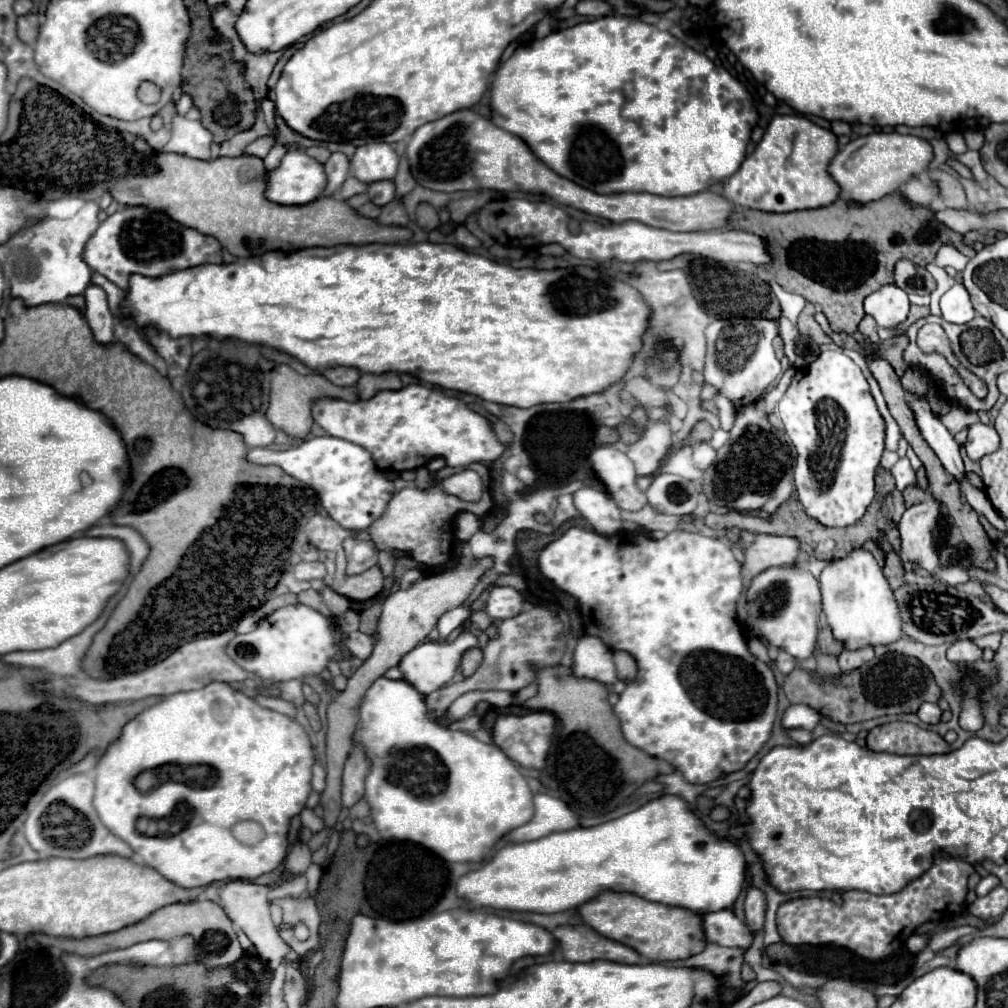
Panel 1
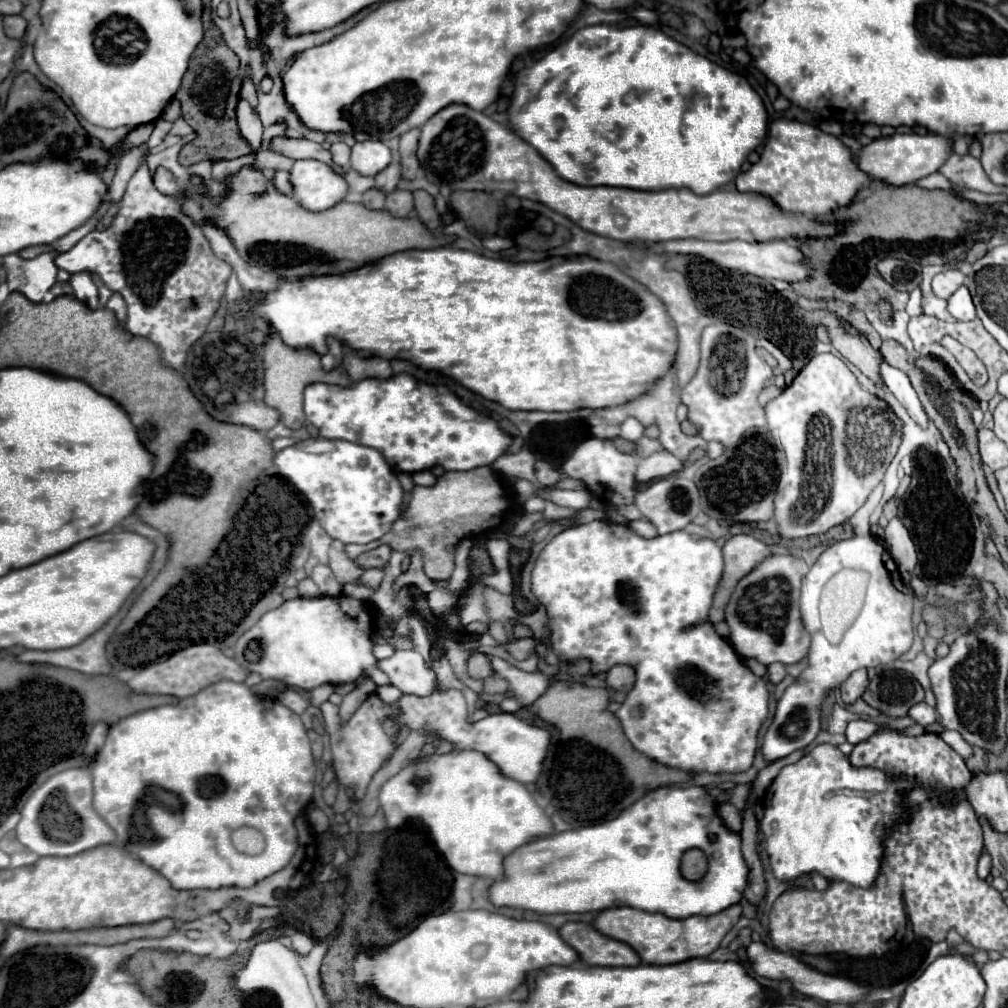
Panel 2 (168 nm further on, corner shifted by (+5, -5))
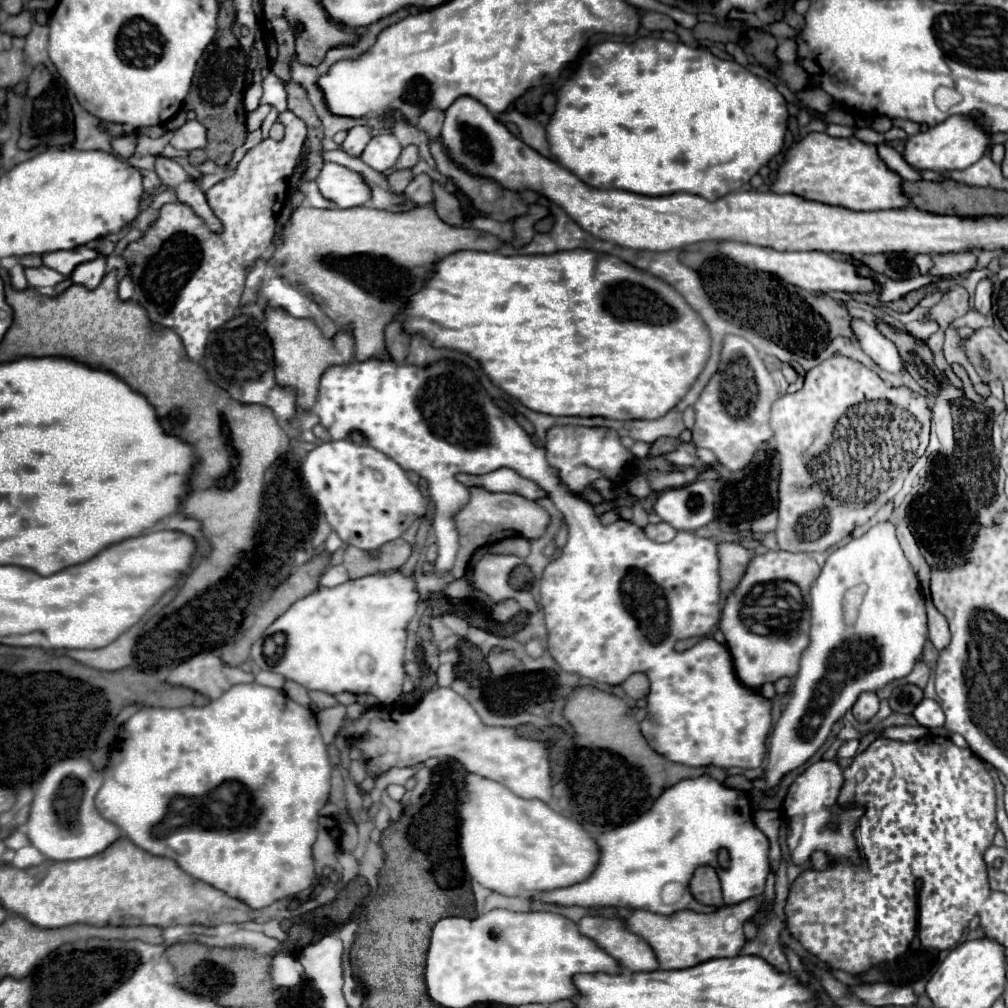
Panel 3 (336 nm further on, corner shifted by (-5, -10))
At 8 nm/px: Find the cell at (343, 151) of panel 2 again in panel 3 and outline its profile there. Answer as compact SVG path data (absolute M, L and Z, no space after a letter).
M354 126L352 130L348 130L342 150L348 152L350 156L360 156L370 140L372 140L372 130L368 126Z

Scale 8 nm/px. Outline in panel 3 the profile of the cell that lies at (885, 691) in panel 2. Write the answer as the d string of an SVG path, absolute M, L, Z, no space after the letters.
M904 684L904 686L896 686L892 690L892 696L890 696L890 708L894 712L900 712L900 714L912 714L912 710L916 708L916 704L924 698L922 690L914 684Z

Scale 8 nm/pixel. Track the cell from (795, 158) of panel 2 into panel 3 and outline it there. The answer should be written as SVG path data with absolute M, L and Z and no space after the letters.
M812 132L788 150L786 162L780 166L772 190L778 194L796 194L806 200L868 212L906 208L910 198L902 190L902 182L904 178L892 172L878 156L876 144L866 144L856 136L834 138L826 132Z

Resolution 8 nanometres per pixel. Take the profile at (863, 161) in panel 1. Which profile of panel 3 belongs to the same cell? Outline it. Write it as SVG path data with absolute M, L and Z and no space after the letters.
M972 112L968 116L950 116L938 126L928 128L926 132L918 132L908 138L904 160L916 170L962 170L978 162L984 152L990 148L990 134L980 124L980 112Z

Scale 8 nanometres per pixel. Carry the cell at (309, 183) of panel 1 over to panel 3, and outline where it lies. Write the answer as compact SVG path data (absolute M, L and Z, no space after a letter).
M326 162L316 182L322 196L336 202L338 208L354 208L370 202L370 190L364 178L346 166Z

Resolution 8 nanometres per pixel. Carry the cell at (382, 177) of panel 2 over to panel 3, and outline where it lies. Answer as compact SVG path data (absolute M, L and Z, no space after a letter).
M406 146L398 158L396 168L412 168L420 160L418 156L418 146Z

